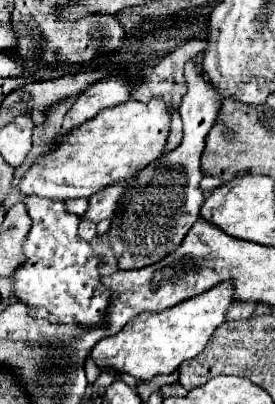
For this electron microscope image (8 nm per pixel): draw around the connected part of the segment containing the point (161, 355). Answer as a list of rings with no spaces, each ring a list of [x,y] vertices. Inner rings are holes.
[[[224,282],[212,290],[184,300],[160,314],[144,312],[128,322],[118,334],[102,338],[94,350],[92,360],[100,370],[114,370],[116,374],[130,374],[136,380],[152,380],[158,374],[174,372],[184,360],[198,356],[214,330],[224,322],[224,314],[232,304],[232,288]]]

